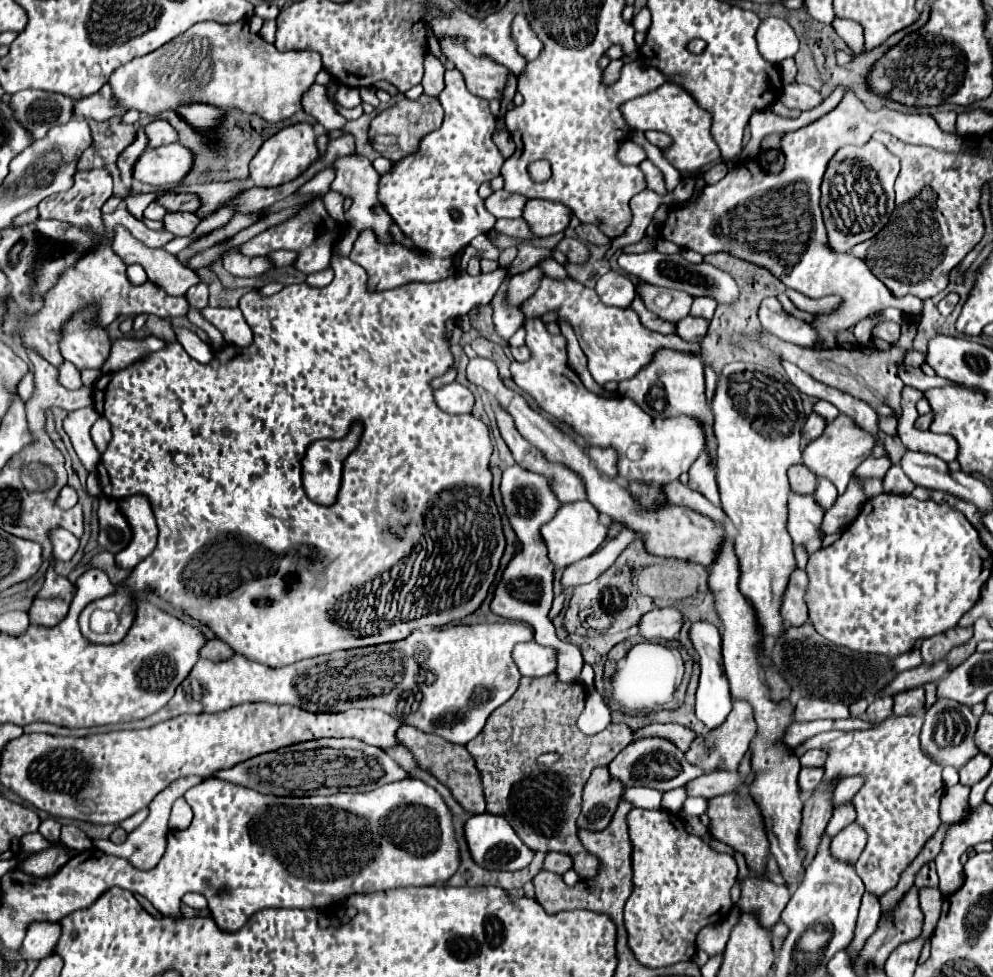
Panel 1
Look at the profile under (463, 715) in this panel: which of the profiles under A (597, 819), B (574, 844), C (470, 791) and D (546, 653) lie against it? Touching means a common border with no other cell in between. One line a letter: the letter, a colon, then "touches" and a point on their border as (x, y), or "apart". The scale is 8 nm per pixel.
A: apart
B: touches (495, 710)
C: touches (436, 734)
D: touches (514, 659)

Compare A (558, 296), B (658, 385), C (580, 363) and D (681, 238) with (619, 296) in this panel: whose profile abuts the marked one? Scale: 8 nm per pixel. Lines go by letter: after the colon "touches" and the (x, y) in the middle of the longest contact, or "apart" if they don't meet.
A: touches (607, 304)
B: apart
C: apart
D: apart

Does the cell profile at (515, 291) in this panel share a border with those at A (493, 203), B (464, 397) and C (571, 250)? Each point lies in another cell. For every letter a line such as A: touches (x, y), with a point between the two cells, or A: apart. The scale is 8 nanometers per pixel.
A: apart
B: apart
C: apart

